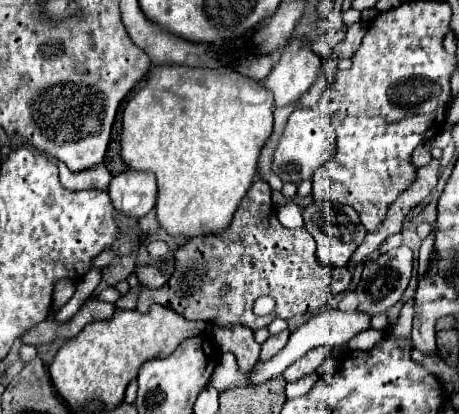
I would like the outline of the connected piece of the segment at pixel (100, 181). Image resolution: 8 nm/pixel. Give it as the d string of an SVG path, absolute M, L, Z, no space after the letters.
M58 162L58 168L60 168L60 182L68 190L90 190L90 188L106 190L110 184L110 178L112 178L104 164L98 164L88 170L72 172L72 170L68 170L68 166L64 162Z

